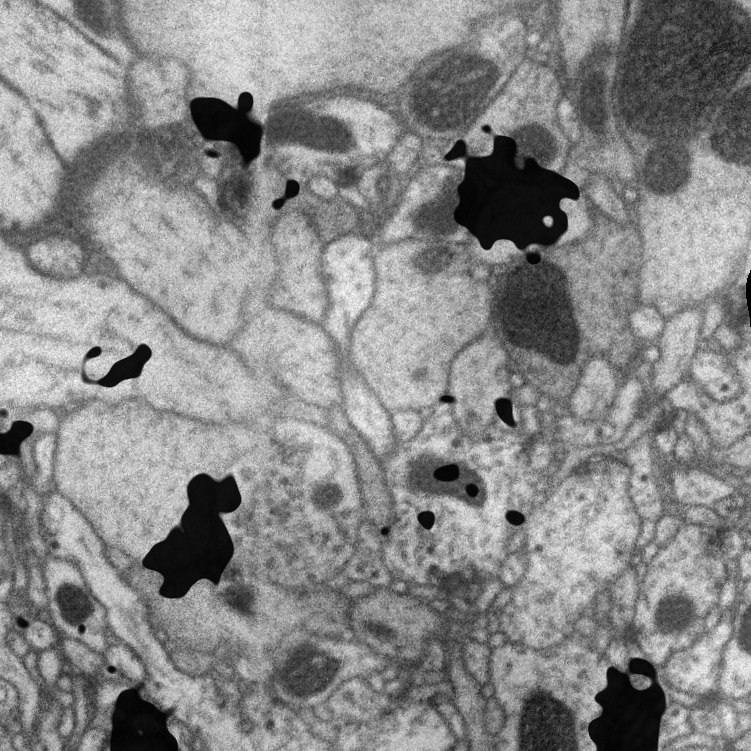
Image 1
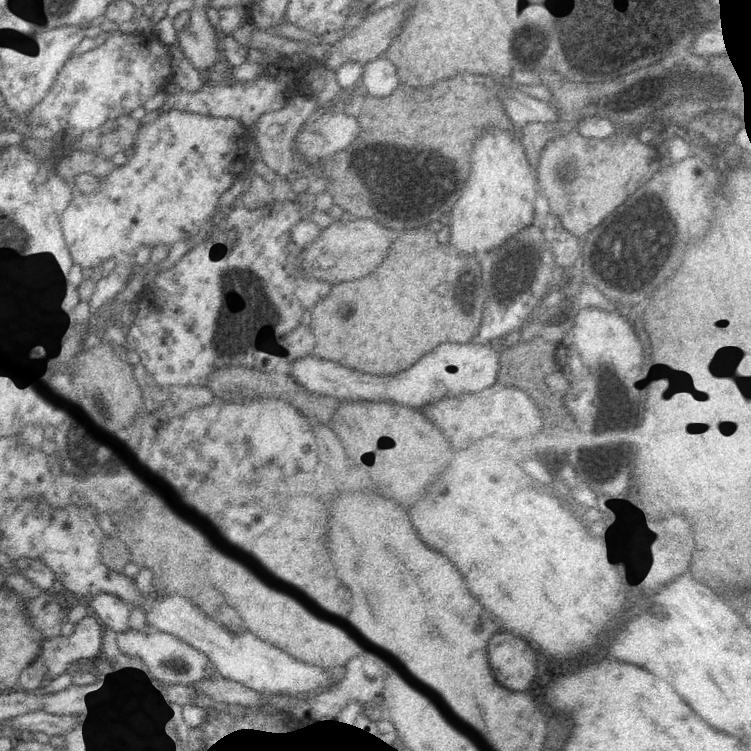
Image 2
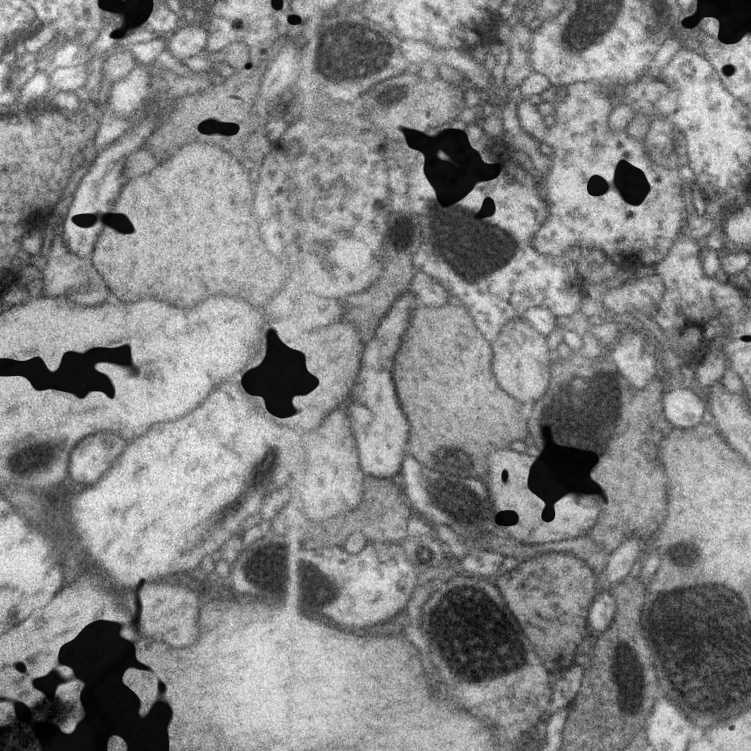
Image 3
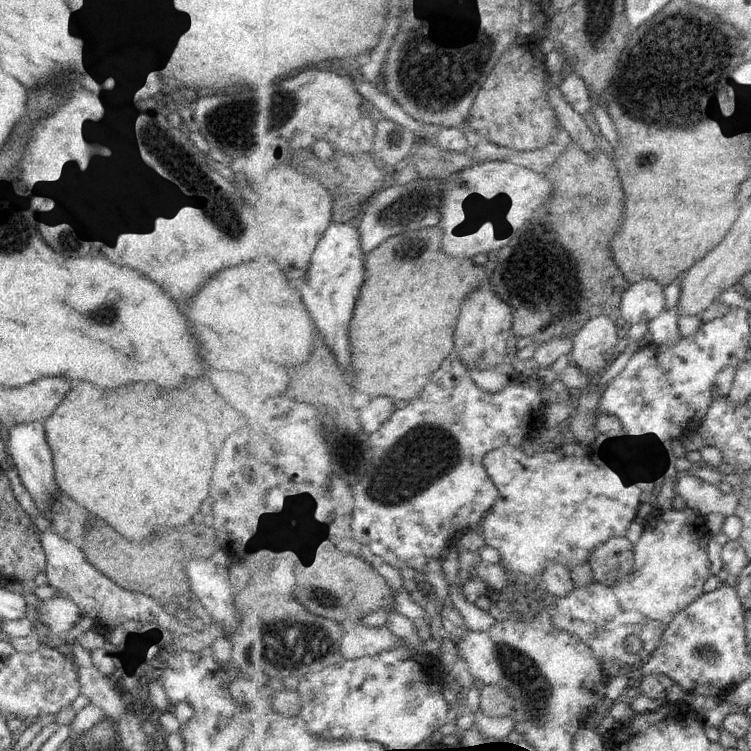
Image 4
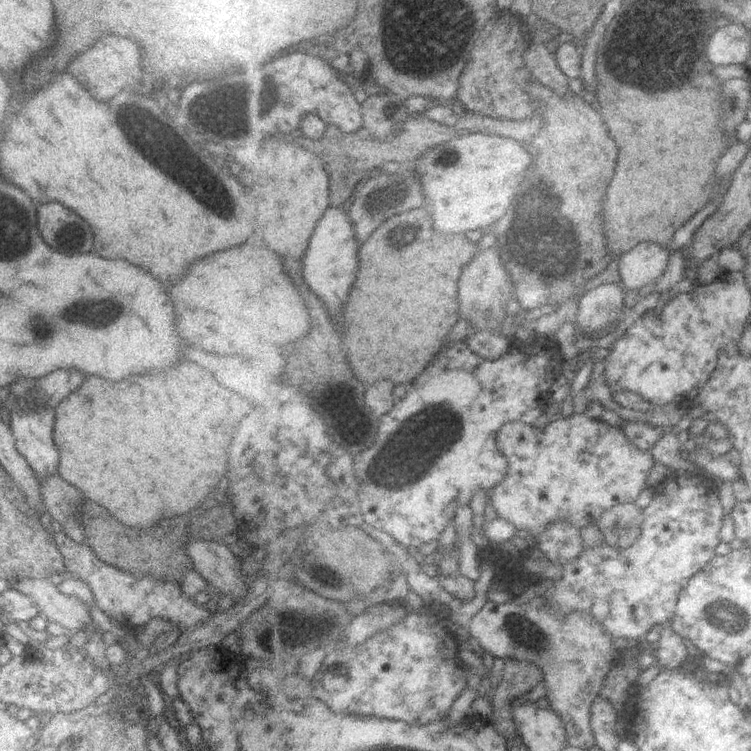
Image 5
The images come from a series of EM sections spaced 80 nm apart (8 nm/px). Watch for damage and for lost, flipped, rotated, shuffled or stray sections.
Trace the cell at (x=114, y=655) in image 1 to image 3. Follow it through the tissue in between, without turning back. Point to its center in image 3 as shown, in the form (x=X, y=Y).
(x=188, y=41)

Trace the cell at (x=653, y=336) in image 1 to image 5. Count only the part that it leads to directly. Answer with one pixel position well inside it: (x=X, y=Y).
(x=647, y=264)

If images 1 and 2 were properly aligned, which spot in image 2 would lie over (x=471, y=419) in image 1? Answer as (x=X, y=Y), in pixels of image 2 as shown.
(x=298, y=266)

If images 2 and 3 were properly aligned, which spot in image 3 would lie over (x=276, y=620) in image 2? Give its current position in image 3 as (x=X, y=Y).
(x=146, y=202)

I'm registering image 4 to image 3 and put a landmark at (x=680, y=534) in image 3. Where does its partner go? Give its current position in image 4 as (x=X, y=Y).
(x=647, y=178)

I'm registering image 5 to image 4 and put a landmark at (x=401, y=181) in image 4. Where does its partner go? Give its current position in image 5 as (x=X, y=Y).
(x=396, y=161)

